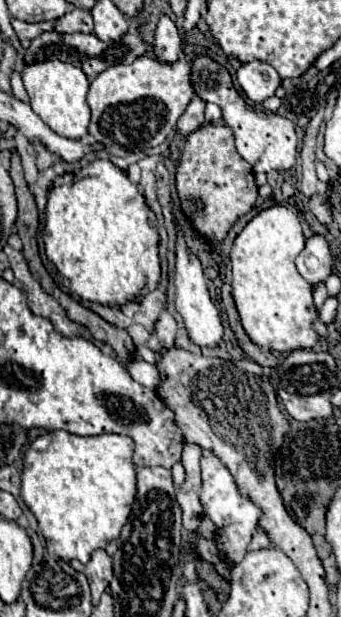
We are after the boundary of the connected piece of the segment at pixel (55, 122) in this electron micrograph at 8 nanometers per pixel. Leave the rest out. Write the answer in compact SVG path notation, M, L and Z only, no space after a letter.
M44 60L32 64L24 62L22 82L30 96L32 110L44 120L44 124L50 126L50 130L70 140L78 140L84 134L88 134L88 122L90 122L90 108L86 104L88 78L80 68L60 60Z

